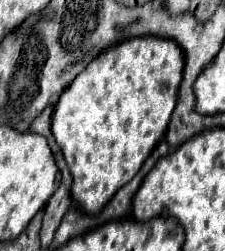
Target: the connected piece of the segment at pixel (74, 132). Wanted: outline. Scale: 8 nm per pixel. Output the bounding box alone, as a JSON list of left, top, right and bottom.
[51,36,183,214]

